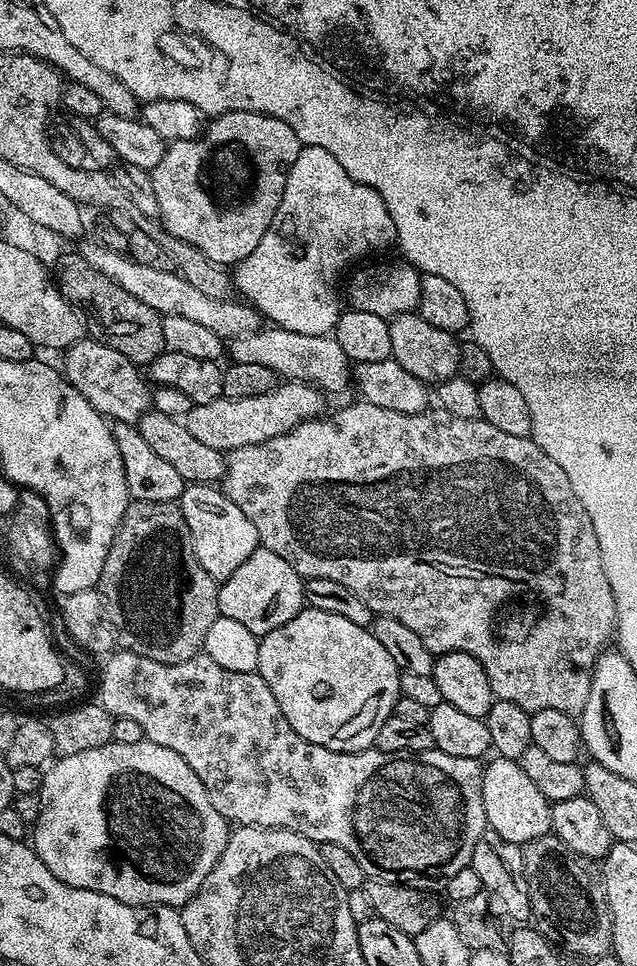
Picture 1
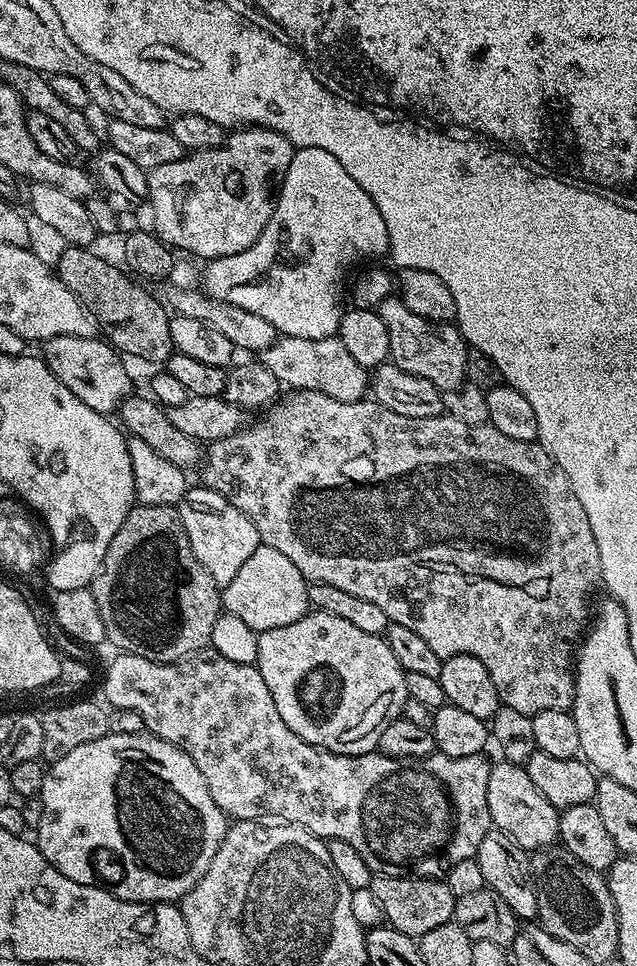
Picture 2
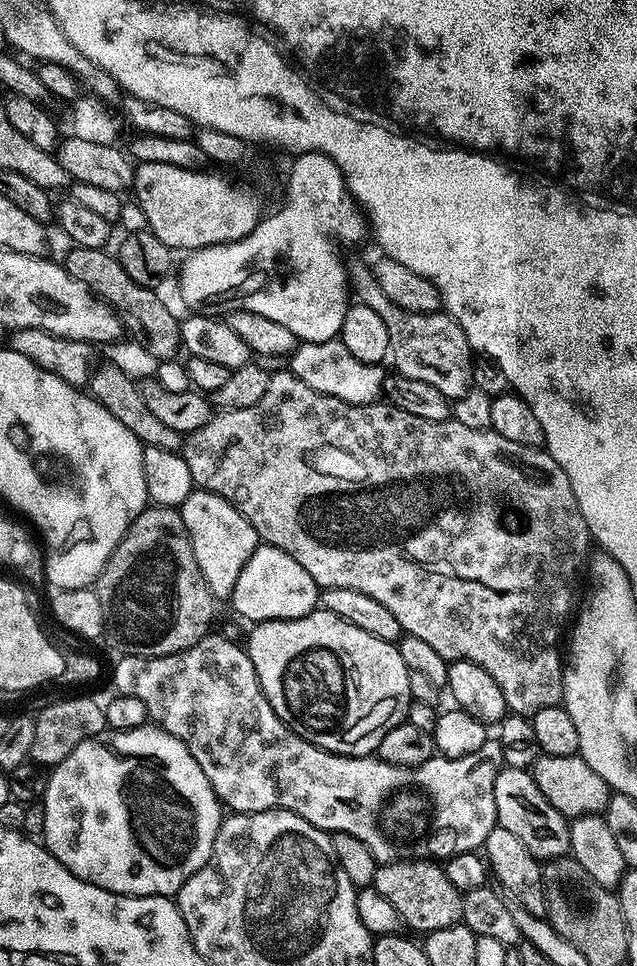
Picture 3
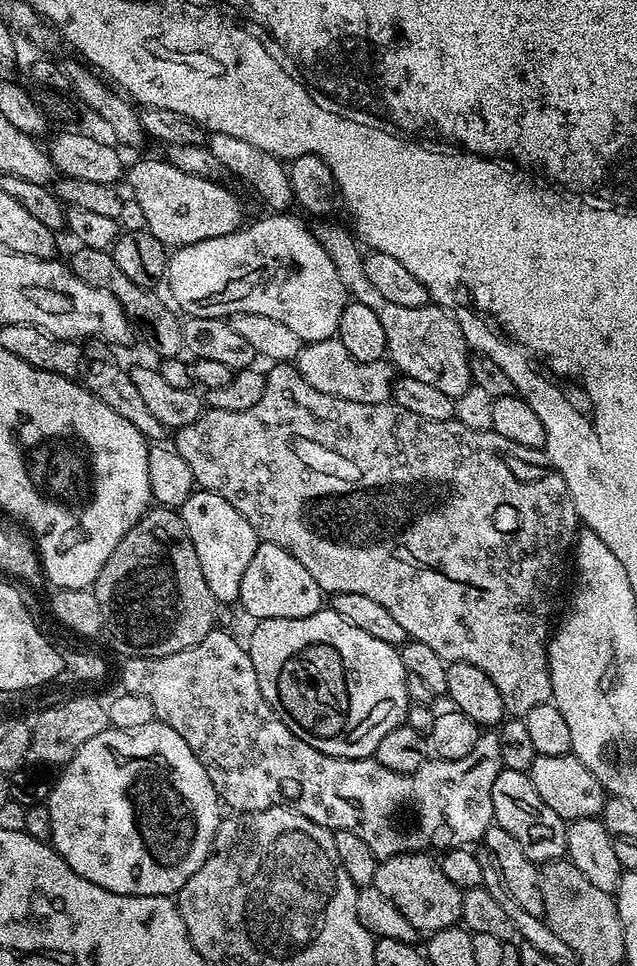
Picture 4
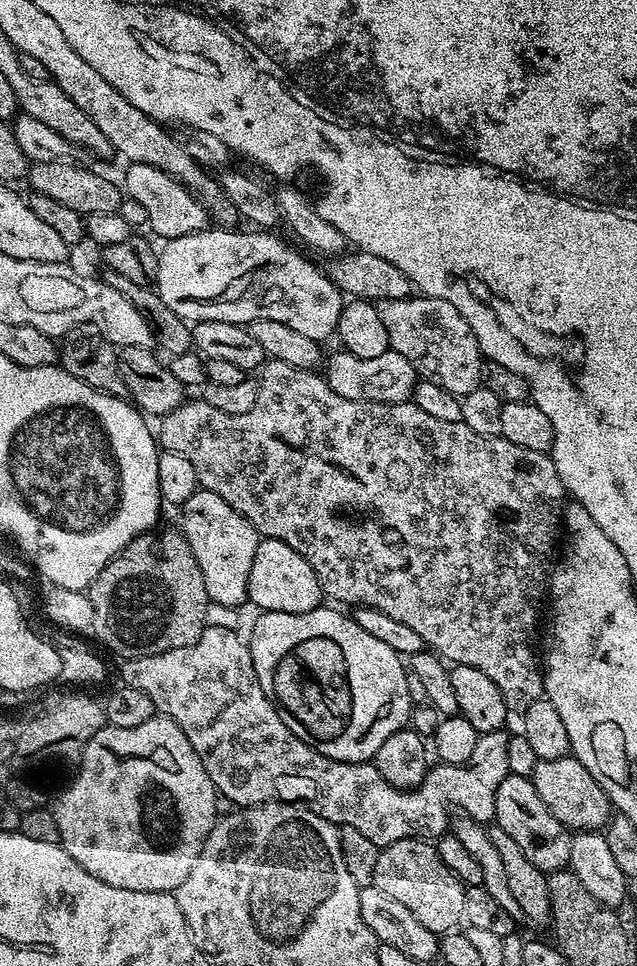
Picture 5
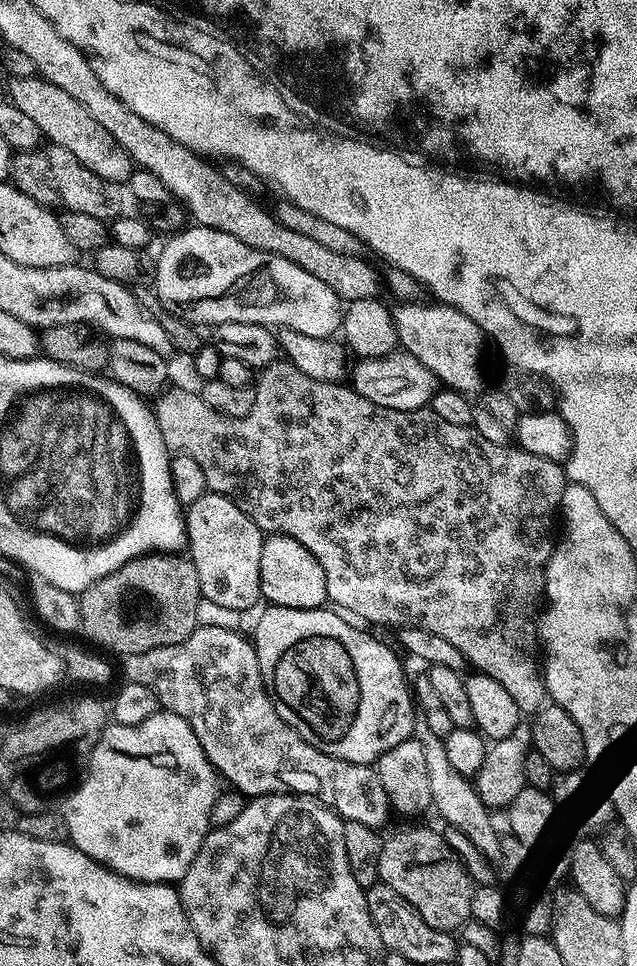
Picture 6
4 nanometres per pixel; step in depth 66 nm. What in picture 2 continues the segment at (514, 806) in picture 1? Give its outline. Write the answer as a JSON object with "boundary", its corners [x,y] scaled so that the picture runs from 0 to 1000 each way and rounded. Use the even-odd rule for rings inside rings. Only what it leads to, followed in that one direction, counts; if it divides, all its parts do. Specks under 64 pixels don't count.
{"boundary":[[[796,789],[772,791],[769,810],[763,814],[763,830],[769,839],[772,857],[793,861],[804,871],[824,880],[859,878],[874,873],[879,864],[879,841],[851,826],[845,814],[832,810],[827,794]]]}

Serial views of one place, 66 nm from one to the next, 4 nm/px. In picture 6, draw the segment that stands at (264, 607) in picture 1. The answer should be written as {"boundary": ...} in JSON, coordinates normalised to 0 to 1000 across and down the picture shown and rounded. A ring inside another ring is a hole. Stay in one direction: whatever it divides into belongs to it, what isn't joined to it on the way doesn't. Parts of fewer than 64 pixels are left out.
{"boundary":[[[422,554],[411,565],[411,582],[408,583],[408,615],[422,626],[436,629],[505,629],[515,621],[512,611],[512,594],[505,594],[505,586],[499,586],[499,578],[480,569],[471,561],[454,555]]]}

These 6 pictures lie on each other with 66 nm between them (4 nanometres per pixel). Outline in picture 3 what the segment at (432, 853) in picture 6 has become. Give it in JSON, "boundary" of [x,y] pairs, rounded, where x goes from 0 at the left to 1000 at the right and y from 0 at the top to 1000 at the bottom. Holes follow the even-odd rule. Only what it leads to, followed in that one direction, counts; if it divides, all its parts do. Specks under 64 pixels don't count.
{"boundary":[[[623,890],[620,894],[592,898],[587,918],[628,948],[636,958],[642,957],[658,967],[694,963],[694,959],[724,955],[727,927],[700,909],[695,898],[677,890]]]}

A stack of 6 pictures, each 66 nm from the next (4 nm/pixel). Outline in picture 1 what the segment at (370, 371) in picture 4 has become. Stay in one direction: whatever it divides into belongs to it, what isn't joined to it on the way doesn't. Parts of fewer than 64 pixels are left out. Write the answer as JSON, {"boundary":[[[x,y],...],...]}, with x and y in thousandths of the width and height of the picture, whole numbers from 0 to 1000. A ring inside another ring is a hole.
{"boundary":[[[418,337],[363,353],[358,366],[369,378],[408,378],[430,383],[435,390],[447,394],[474,394],[515,408],[534,406],[551,396],[553,379],[546,367],[521,348],[468,346],[447,340]]]}

